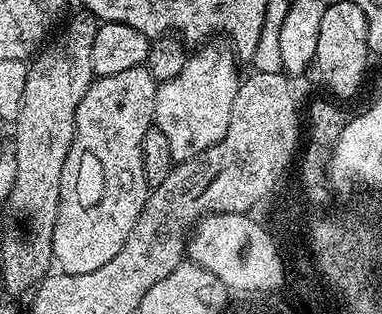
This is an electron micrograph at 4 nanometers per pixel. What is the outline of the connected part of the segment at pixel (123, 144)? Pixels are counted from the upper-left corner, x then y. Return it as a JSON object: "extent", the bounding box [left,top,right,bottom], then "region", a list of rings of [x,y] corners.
{"extent":[52,65,158,273],"region":[[[141,65],[116,72],[116,76],[95,77],[88,92],[84,92],[84,100],[80,100],[80,108],[76,108],[72,148],[68,152],[68,160],[64,160],[64,172],[60,172],[60,208],[56,212],[56,228],[52,234],[54,261],[60,264],[61,273],[96,272],[96,268],[108,264],[108,260],[112,260],[112,256],[124,248],[128,232],[136,228],[136,220],[144,208],[148,193],[142,141],[154,125],[157,91],[158,82],[146,66]]]}

